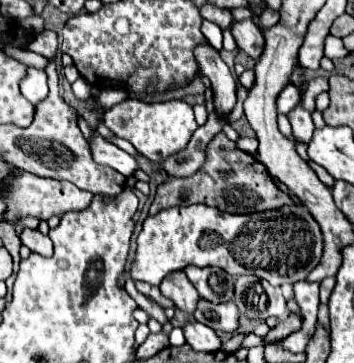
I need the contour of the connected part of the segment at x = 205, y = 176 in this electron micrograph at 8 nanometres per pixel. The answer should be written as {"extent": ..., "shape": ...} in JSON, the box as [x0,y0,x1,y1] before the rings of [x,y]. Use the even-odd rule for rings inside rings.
{"extent":[150,132,292,216],"shape":[[[222,132],[216,134],[206,146],[206,160],[198,172],[186,178],[166,178],[156,192],[156,198],[150,206],[150,214],[154,216],[158,210],[172,206],[190,206],[190,204],[206,204],[230,214],[250,214],[272,208],[282,208],[292,204],[292,198],[286,196],[268,176],[266,168],[258,164],[256,158],[236,148],[232,140],[228,140]]]}

